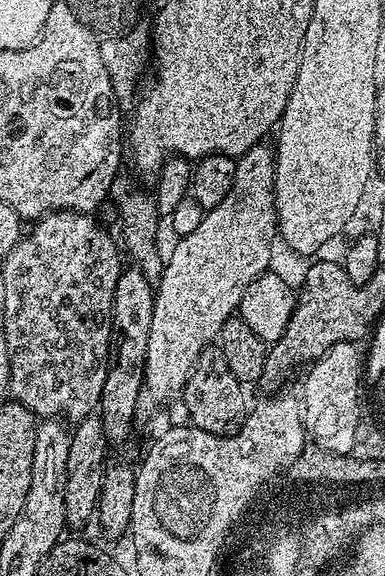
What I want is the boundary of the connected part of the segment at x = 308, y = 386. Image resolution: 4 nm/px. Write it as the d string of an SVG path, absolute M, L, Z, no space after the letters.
M338 343L306 368L307 380L303 383L301 398L302 422L315 430L323 446L334 447L334 454L350 455L354 449L351 438L356 421L355 382L365 359L359 349L359 343Z

